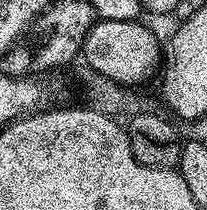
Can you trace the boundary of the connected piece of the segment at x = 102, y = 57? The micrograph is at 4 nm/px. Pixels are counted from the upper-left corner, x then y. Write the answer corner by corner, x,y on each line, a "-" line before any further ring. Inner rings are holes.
104,19
102,21
95,21
86,32
84,57
86,62
91,66
95,75
103,78
111,78
112,80
121,83
125,87
137,87
137,82
146,82
154,73
159,73
160,63
164,58
164,50
160,45
158,47
158,38
146,26
141,26
141,21
128,21
128,20
112,20

